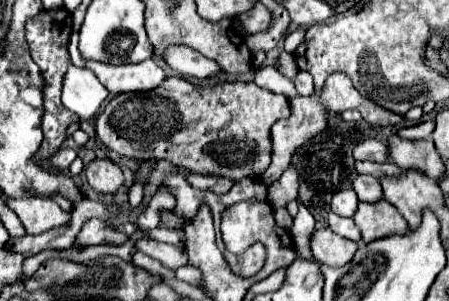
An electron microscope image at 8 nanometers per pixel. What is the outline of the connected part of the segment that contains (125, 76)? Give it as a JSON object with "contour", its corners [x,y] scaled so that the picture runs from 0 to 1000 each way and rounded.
{"contour":[[[163,106],[163,120],[154,126],[154,179],[158,179],[158,206],[171,219],[189,219],[203,226],[212,239],[212,252],[220,259],[220,272],[243,299],[243,312],[274,312],[274,306],[323,306],[323,299],[341,299],[350,292],[363,266],[367,266],[367,233],[341,199],[323,199],[314,213],[274,213],[274,219],[247,219],[247,213],[216,213],[216,206],[185,206],[180,179],[171,166],[171,120]]]}

